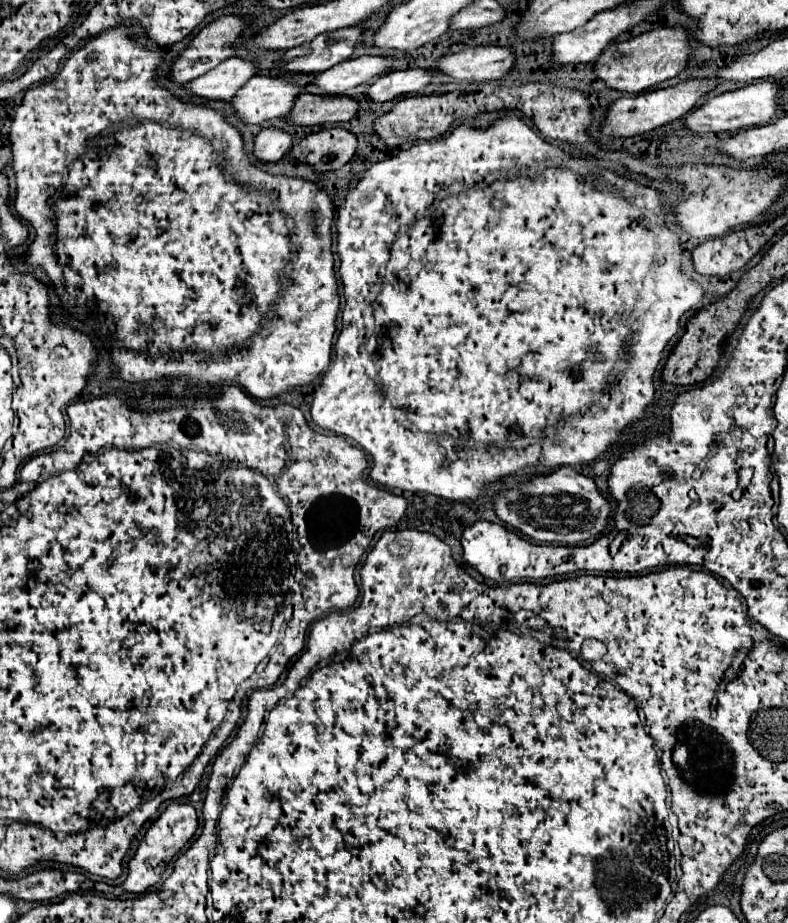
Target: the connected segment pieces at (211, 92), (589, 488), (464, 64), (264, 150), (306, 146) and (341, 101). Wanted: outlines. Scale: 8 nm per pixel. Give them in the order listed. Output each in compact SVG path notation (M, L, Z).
M228 58L226 62L222 62L220 66L216 66L214 70L210 70L208 74L192 80L190 84L186 84L186 88L190 90L188 96L200 96L200 98L208 98L208 100L230 100L234 98L234 94L240 90L240 86L244 86L252 76L258 74L258 64L246 58Z
M568 466L546 476L536 476L520 488L502 490L496 498L496 514L506 524L536 542L548 544L580 544L596 540L608 528L608 516L612 510L612 500L598 492L594 478L582 476Z
M476 46L456 54L446 54L438 70L466 82L506 78L516 62L516 52L506 46Z
M276 126L262 128L256 136L254 156L260 162L278 162L294 144L294 136Z
M330 128L302 138L290 150L290 154L298 162L312 164L316 172L328 172L338 170L346 162L350 162L356 148L358 148L356 134L342 128Z
M300 94L288 120L300 126L314 126L326 122L348 122L358 114L358 100L350 96L316 96Z

